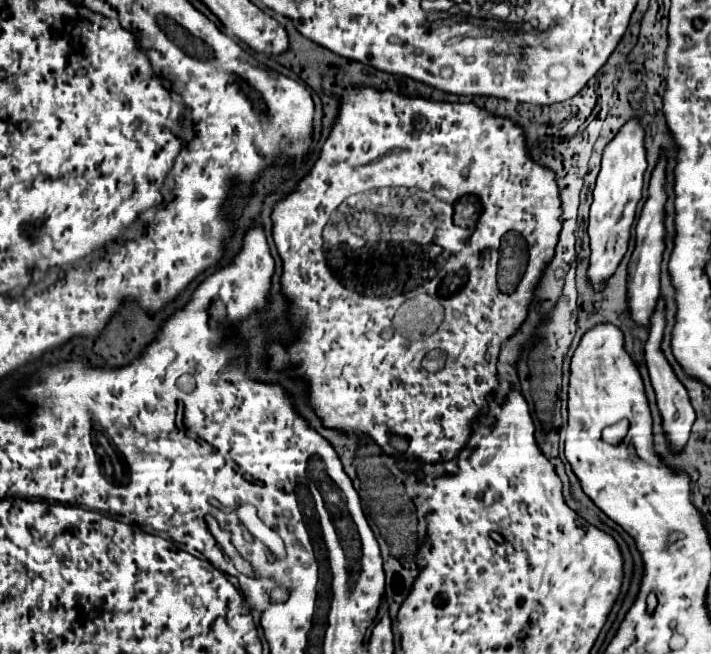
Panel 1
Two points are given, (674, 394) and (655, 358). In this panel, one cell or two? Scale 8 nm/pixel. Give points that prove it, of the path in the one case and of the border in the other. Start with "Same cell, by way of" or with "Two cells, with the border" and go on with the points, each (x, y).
Same cell, by way of (666, 377)

